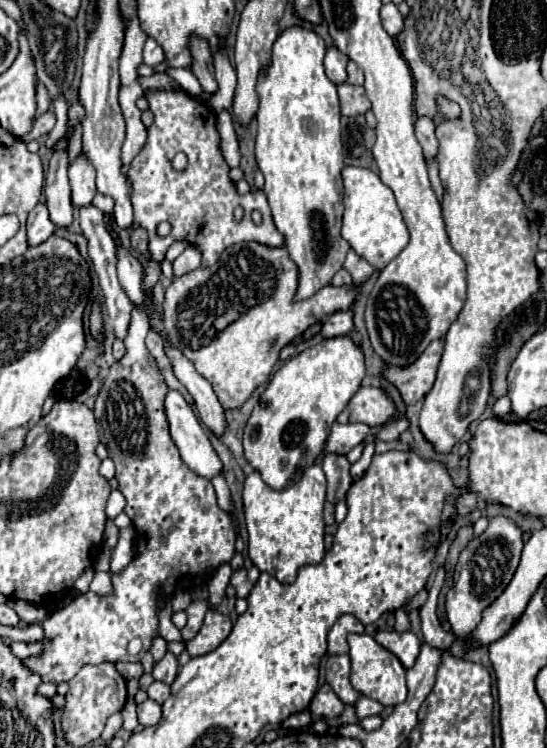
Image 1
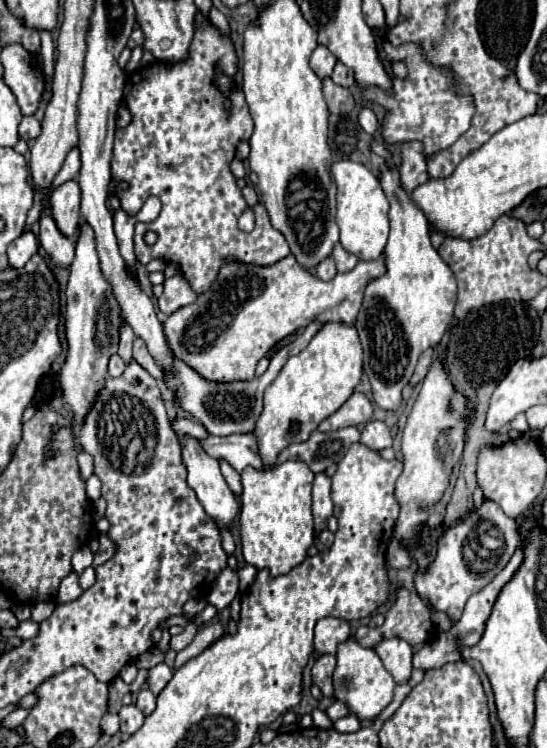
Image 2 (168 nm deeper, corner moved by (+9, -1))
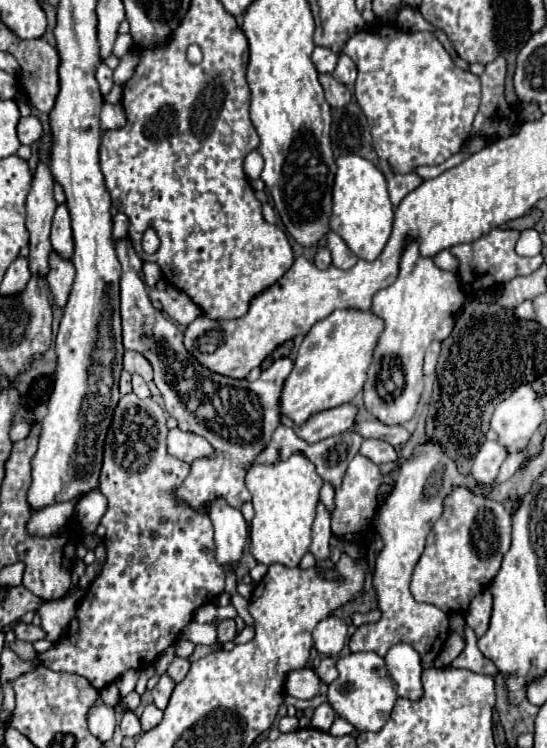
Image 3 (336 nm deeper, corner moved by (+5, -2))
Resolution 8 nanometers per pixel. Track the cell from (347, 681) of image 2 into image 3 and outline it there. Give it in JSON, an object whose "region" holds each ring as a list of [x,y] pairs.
{"region":[[[355,652],[341,658],[337,662],[337,670],[339,678],[333,680],[327,690],[327,700],[335,714],[353,724],[359,732],[379,732],[387,724],[397,702],[395,684],[389,678],[385,660],[375,652]]]}

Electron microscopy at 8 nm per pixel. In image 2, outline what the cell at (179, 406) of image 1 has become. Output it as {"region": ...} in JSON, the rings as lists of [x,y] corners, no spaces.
{"region":[[[179,433],[177,437],[179,437],[179,443],[181,443],[183,463],[185,463],[185,467],[187,467],[187,485],[197,493],[197,497],[199,497],[201,505],[205,507],[207,515],[213,517],[219,527],[231,525],[231,523],[233,523],[233,517],[235,517],[235,513],[237,513],[237,509],[239,509],[239,505],[237,505],[237,501],[235,501],[233,491],[229,489],[229,485],[225,483],[225,479],[223,479],[223,475],[221,475],[219,463],[217,463],[213,457],[209,457],[209,455],[205,453],[205,449],[201,447],[201,443],[199,443],[197,437],[187,435],[187,433]]]}

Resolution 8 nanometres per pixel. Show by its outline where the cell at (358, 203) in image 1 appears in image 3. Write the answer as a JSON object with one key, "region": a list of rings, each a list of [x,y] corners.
{"region":[[[355,154],[337,158],[337,174],[333,184],[333,210],[329,224],[331,230],[337,232],[359,258],[375,260],[383,252],[393,226],[393,204],[387,194],[385,176],[373,162]]]}

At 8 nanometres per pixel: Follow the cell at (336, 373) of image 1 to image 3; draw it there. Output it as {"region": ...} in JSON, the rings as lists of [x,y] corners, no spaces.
{"region":[[[355,308],[335,310],[331,316],[317,322],[309,330],[305,340],[301,342],[293,372],[283,386],[281,414],[289,416],[295,424],[303,424],[309,416],[313,416],[321,410],[329,410],[329,408],[341,406],[345,402],[351,402],[355,398],[355,394],[363,390],[363,384],[365,384],[365,378],[367,378],[367,368],[373,360],[373,350],[377,346],[377,340],[381,336],[381,332],[383,332],[383,320],[371,310],[355,310]]]}

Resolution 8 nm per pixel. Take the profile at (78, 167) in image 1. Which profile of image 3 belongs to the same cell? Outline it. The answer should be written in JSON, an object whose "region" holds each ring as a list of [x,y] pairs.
{"region":[[[65,204],[57,206],[51,226],[51,246],[59,256],[69,260],[73,256],[73,234],[71,234],[71,218]]]}

